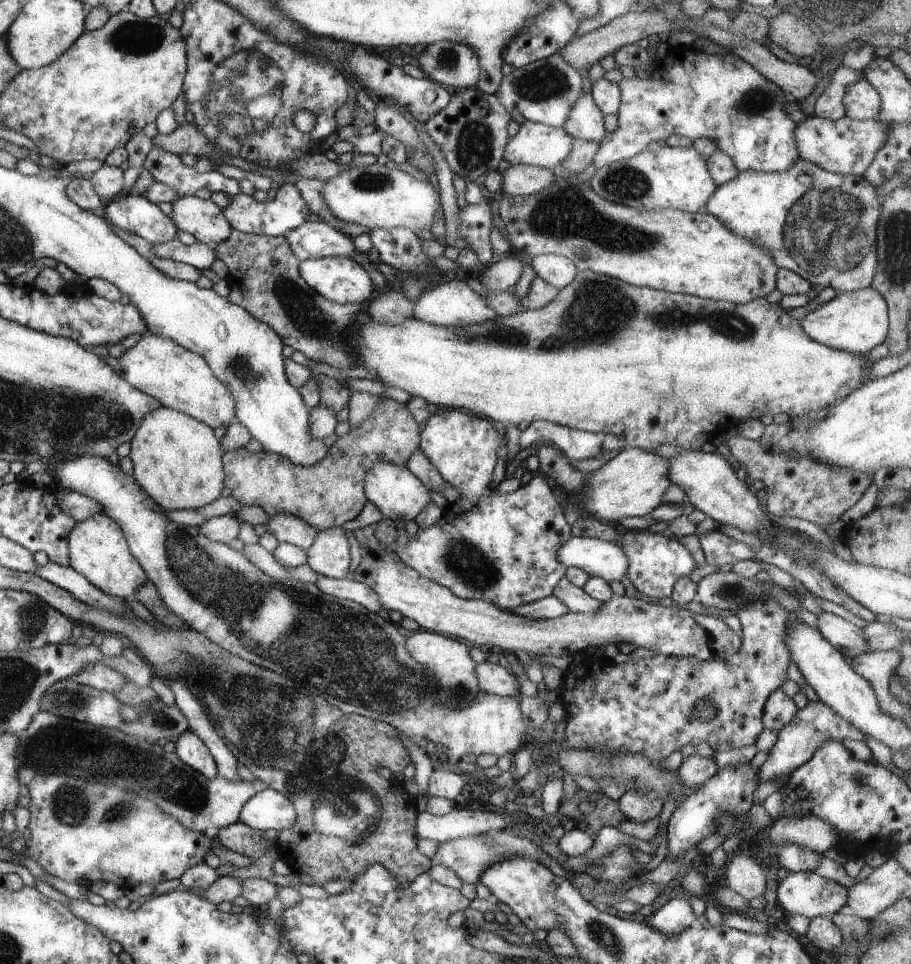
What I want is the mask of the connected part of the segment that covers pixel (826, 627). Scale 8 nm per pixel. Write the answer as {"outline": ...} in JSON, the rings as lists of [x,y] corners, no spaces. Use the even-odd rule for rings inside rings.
{"outline":[[[822,610],[817,614],[817,619],[817,629],[831,645],[837,648],[854,648],[859,654],[870,651],[863,629],[840,616]]]}

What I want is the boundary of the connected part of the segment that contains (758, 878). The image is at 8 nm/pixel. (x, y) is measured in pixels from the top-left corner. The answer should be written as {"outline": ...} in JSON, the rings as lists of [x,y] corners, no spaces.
{"outline":[[[737,852],[730,862],[727,859],[726,872],[723,875],[723,883],[740,896],[749,901],[752,898],[765,896],[766,870],[754,861],[754,859]]]}

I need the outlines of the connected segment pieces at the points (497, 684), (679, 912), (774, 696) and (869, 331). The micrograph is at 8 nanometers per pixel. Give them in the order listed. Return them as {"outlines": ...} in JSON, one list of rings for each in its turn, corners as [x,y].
{"outlines":[[[[488,660],[476,663],[475,673],[482,692],[510,698],[518,698],[521,694],[518,676],[505,663],[491,663]]],[[[684,898],[671,899],[648,922],[664,934],[675,935],[697,924],[692,906]]],[[[780,687],[773,690],[766,699],[762,720],[766,729],[778,732],[794,718],[796,712],[798,708],[794,700]]],[[[871,286],[852,292],[838,293],[829,303],[817,306],[800,321],[806,334],[827,347],[863,355],[885,342],[889,331],[889,314],[884,297]]]]}

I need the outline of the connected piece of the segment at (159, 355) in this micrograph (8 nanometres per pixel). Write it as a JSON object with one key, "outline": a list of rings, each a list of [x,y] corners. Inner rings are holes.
{"outline":[[[146,332],[119,360],[122,368],[118,372],[132,386],[158,399],[162,406],[182,411],[213,429],[232,424],[236,414],[234,397],[230,389],[218,380],[206,358],[197,352]]]}

